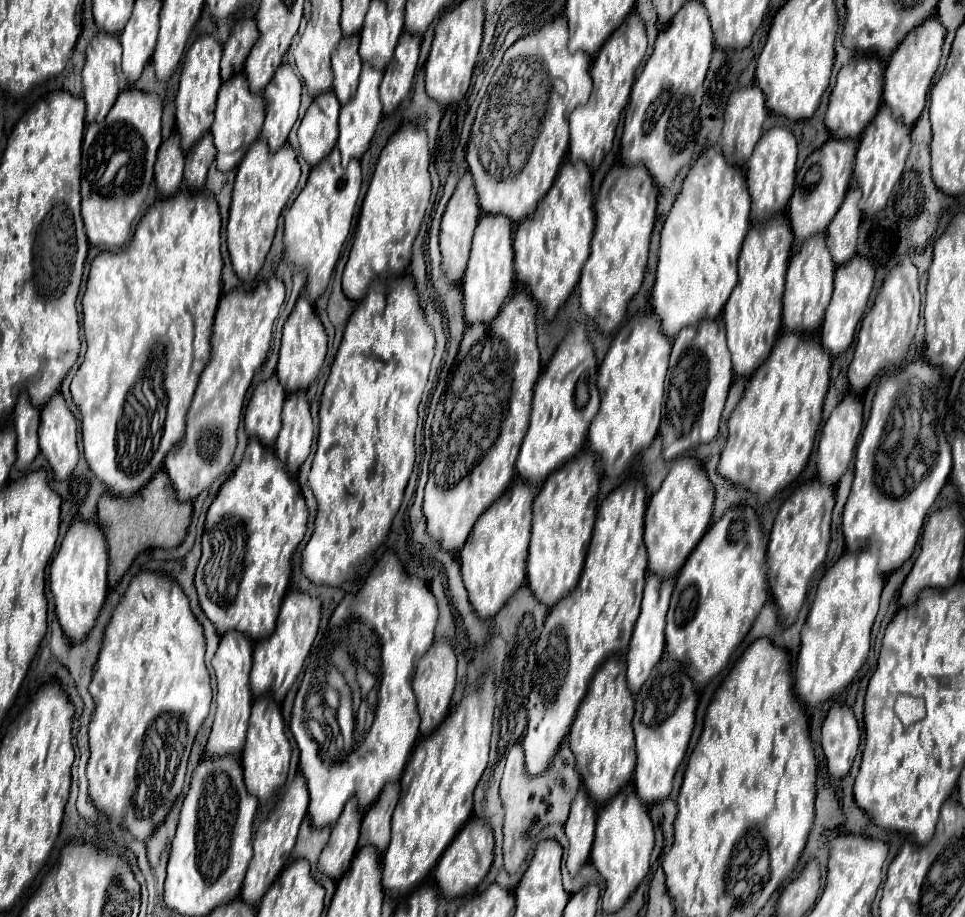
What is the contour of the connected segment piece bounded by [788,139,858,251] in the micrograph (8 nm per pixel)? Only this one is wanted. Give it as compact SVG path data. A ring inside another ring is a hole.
M830 139L804 161L802 169L796 175L796 189L788 205L788 219L794 231L794 251L798 251L808 237L826 233L826 225L830 225L834 213L838 213L838 205L842 205L850 187L856 151L858 139Z

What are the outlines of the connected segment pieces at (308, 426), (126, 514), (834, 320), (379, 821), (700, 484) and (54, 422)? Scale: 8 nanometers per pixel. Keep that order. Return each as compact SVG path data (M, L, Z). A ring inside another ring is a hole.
M304 391L290 393L282 411L282 429L276 439L276 455L296 475L312 449L314 425Z
M158 471L134 497L126 499L124 503L118 501L116 497L106 493L98 501L98 521L102 529L106 531L108 537L108 547L110 547L110 573L108 573L108 583L110 589L118 585L118 581L124 577L136 555L144 549L174 549L178 547L188 531L192 517L192 503L180 503L176 499L176 493L170 485L170 477L166 471Z
M854 257L854 261L848 261L846 265L840 265L834 275L834 295L830 299L830 305L826 307L826 317L822 325L822 345L836 357L844 353L852 341L856 327L866 311L868 297L874 285L874 267L864 257Z
M390 783L384 787L378 801L364 813L358 847L374 845L378 853L386 851L386 845L390 843L390 817L398 803L398 797L400 797L398 783Z
M694 457L678 459L662 487L652 495L646 509L644 541L648 547L648 569L662 579L672 579L682 569L690 551L706 533L712 517L714 485Z
M56 393L50 403L42 407L38 435L40 451L52 465L56 479L66 479L74 471L80 451L76 417L60 393Z

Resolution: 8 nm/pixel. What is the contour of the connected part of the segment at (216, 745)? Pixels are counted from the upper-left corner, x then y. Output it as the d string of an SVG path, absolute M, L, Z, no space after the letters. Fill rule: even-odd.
M230 631L222 635L220 647L212 659L214 671L216 671L216 683L218 683L218 695L216 695L216 719L212 725L212 733L206 743L206 755L208 757L240 757L242 753L242 739L246 741L246 729L250 719L250 707L252 707L252 693L250 693L250 669L252 669L252 641L244 633Z

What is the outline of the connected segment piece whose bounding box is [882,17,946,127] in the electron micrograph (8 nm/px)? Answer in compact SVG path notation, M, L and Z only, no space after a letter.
M930 17L928 21L924 21L922 25L912 29L912 33L906 35L906 41L902 41L902 45L894 51L894 55L890 57L890 63L886 67L884 93L882 93L884 103L890 105L890 109L894 109L894 115L900 117L902 123L908 127L912 127L916 123L916 119L920 117L920 113L926 105L926 95L930 91L934 73L940 63L944 35L946 35L946 29L942 27L942 23L936 17Z

